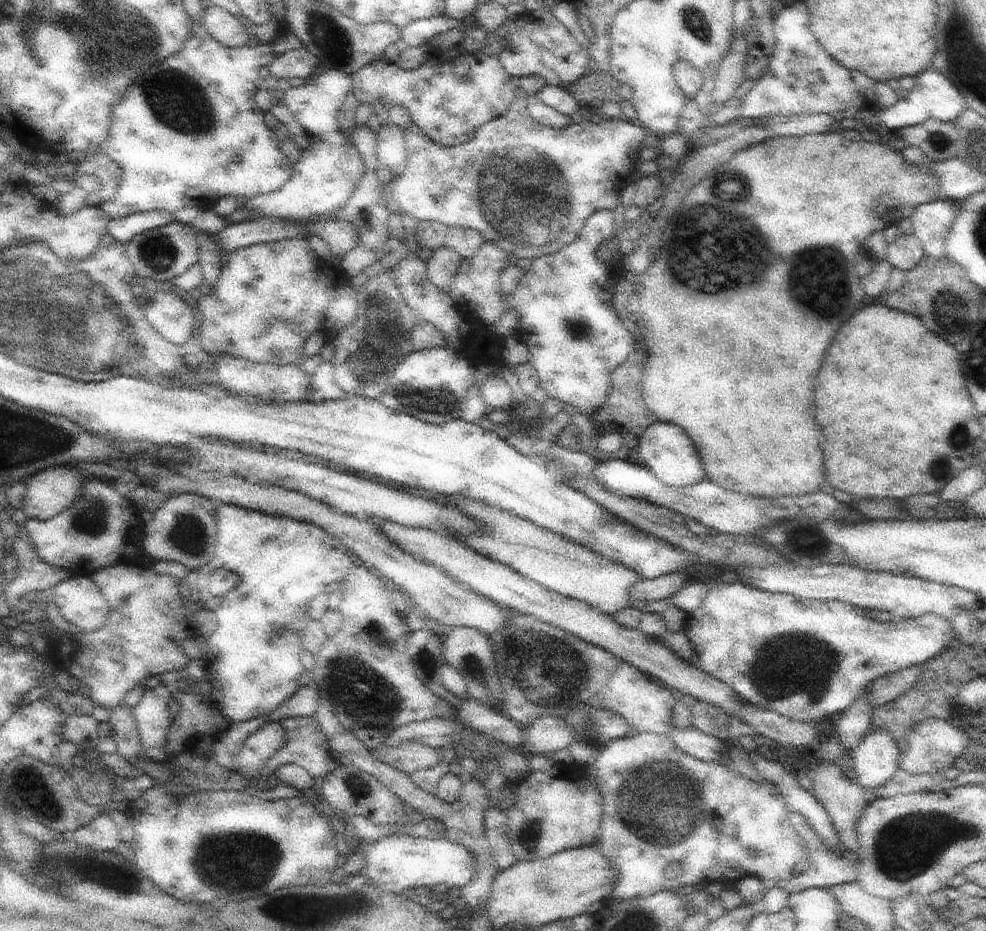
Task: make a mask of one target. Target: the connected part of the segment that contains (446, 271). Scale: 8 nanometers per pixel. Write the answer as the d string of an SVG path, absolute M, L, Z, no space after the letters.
M446 245L432 251L427 262L428 280L438 290L450 294L462 259L463 256L456 249L449 249Z

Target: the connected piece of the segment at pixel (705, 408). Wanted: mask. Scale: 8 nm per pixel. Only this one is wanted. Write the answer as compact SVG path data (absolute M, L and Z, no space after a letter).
M840 132L836 133L816 133L804 135L803 137L795 137L790 135L789 137L772 137L766 139L764 142L752 145L747 149L738 151L728 162L725 162L722 166L716 168L703 178L689 193L688 196L680 203L678 210L668 219L666 226L663 228L662 236L662 252L660 256L652 260L648 268L645 270L644 276L639 280L637 286L637 298L635 303L635 309L639 312L639 318L642 318L645 322L646 328L646 350L648 350L648 364L646 364L646 372L643 374L642 392L643 399L646 406L652 411L652 414L656 416L658 422L676 422L678 426L682 426L688 436L694 440L698 452L700 452L700 458L702 458L702 464L710 476L712 482L716 482L718 486L726 488L726 490L734 490L734 492L742 492L742 494L750 494L750 496L766 496L766 498L776 498L776 496L802 496L802 494L810 494L814 492L822 482L824 482L824 458L822 458L822 450L820 450L820 442L818 442L818 432L816 432L816 374L820 372L820 366L826 358L826 352L828 352L828 346L832 346L836 334L838 334L838 328L852 316L856 314L856 310L860 310L860 306L864 306L864 290L862 290L862 279L858 274L856 259L862 250L862 243L866 242L867 238L870 238L877 230L888 228L891 226L890 214L892 210L896 210L895 222L900 222L904 218L910 217L915 208L924 203L931 203L937 201L940 198L944 198L943 190L940 186L936 173L933 173L932 169L929 169L924 162L922 165L915 165L909 163L906 158L903 157L902 151L899 151L892 144L883 143L876 144L874 142L866 142L860 139L856 142L848 138L844 138L844 135Z

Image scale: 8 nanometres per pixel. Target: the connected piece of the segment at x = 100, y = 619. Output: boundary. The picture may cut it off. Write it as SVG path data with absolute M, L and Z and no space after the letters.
M92 576L64 579L51 594L60 614L83 631L97 631L108 622L110 604Z

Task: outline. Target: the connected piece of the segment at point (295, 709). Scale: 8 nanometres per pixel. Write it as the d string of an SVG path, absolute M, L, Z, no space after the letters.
M313 685L300 687L282 706L273 710L261 722L266 720L279 721L284 717L314 717L318 710L319 692Z

